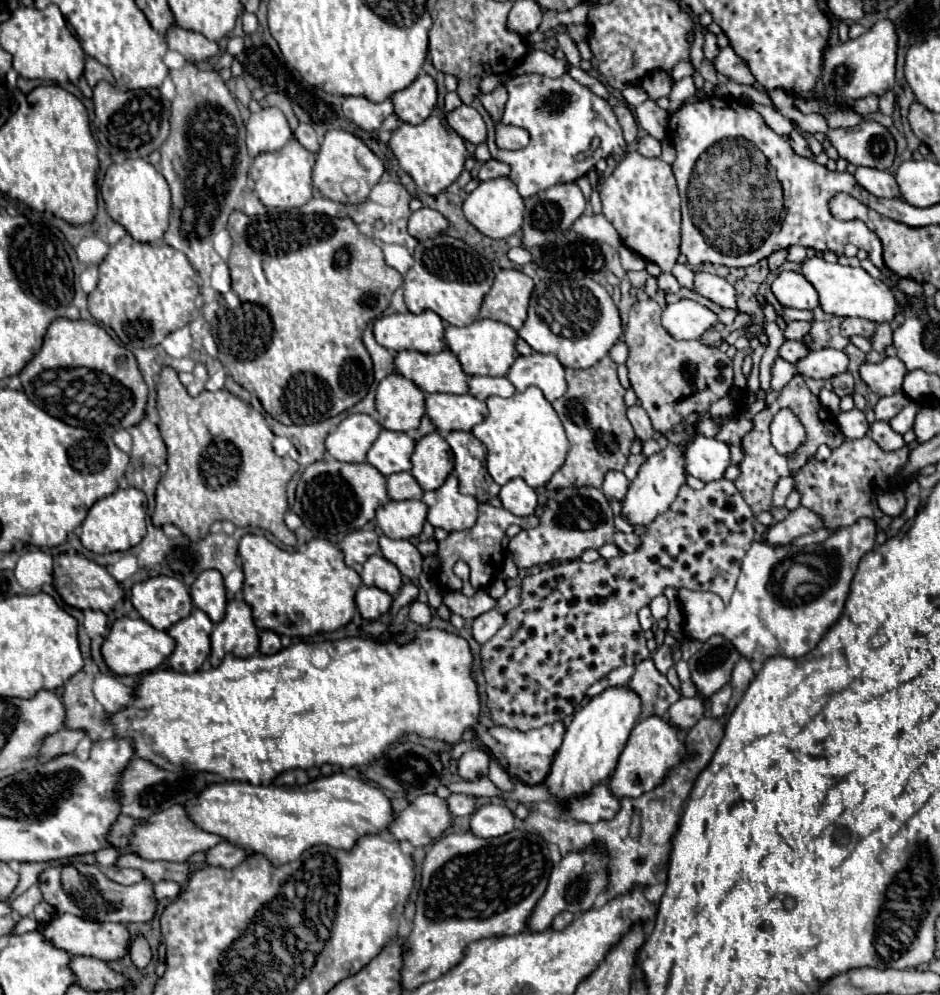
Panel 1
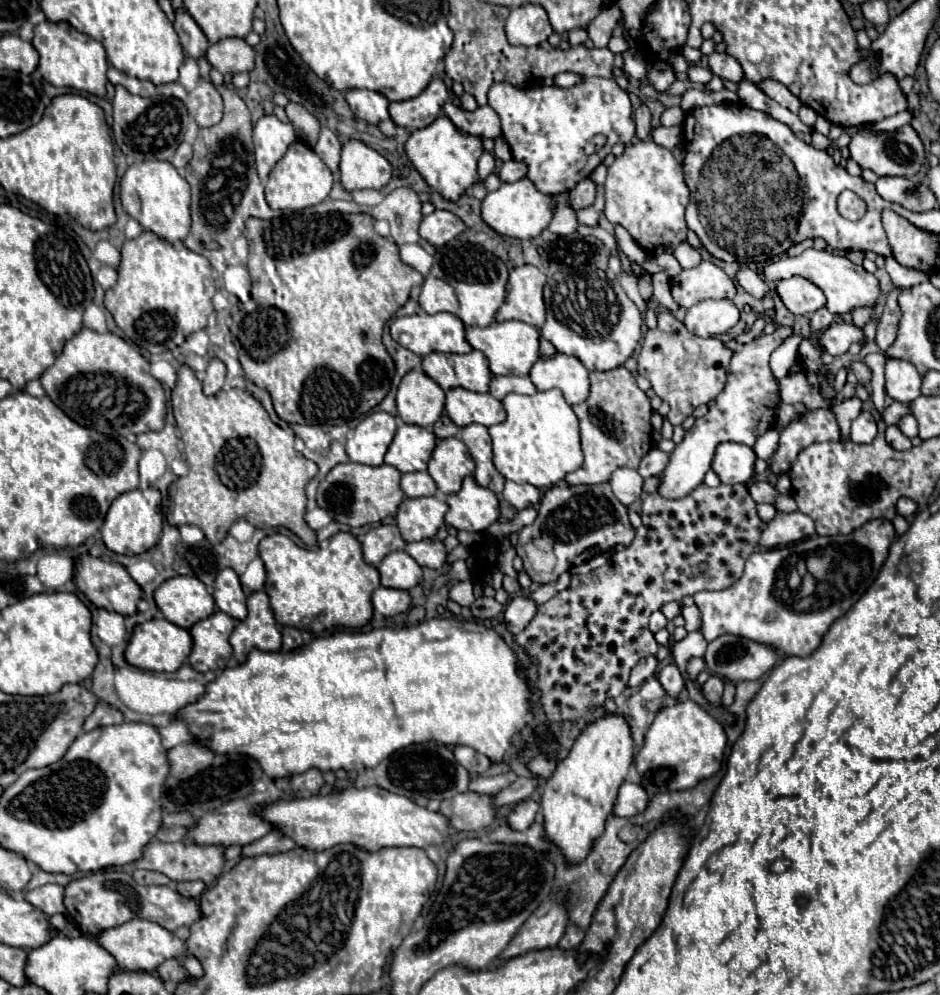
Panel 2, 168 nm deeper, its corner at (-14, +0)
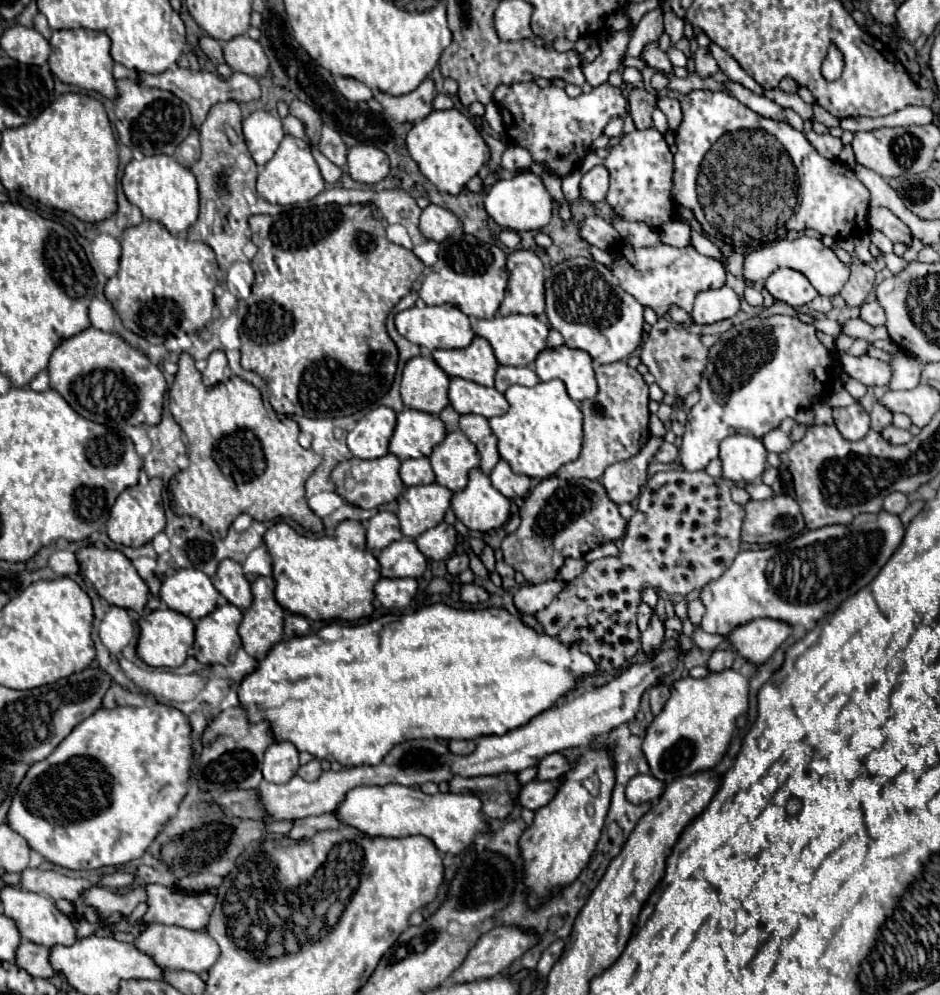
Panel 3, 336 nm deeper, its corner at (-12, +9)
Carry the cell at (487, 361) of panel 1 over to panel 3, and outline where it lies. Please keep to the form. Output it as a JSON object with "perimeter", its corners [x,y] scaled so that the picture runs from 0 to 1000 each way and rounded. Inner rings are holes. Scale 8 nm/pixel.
{"perimeter":[[[540,317],[540,319],[526,319],[526,321],[511,321],[504,323],[504,335],[521,343],[526,357],[532,367],[545,369],[562,369],[568,365],[574,353],[581,351],[583,329],[568,317]]]}

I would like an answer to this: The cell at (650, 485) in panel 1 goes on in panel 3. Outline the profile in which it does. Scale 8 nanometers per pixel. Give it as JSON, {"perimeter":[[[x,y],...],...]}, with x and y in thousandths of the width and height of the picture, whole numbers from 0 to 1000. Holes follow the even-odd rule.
{"perimeter":[[[838,317],[798,319],[789,325],[783,325],[779,331],[768,335],[764,343],[753,351],[753,363],[743,387],[745,403],[732,415],[730,435],[723,449],[723,465],[730,473],[751,471],[755,461],[764,459],[764,447],[770,439],[791,435],[811,441],[821,431],[828,431],[836,419],[847,419],[851,411],[860,411],[866,409],[866,405],[877,403],[891,381],[887,373],[889,367],[891,365],[885,353],[879,351],[870,341],[870,333],[866,327],[851,325],[849,321]]]}

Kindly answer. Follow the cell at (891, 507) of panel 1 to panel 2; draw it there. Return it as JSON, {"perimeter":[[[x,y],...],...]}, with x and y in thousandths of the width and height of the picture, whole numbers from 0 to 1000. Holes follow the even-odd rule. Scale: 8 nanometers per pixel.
{"perimeter":[[[957,501],[957,503],[955,503],[955,507],[953,507],[953,513],[955,513],[955,517],[957,517],[957,519],[962,519],[962,521],[966,521],[966,523],[968,523],[968,521],[974,517],[977,507],[974,507],[972,503]]]}

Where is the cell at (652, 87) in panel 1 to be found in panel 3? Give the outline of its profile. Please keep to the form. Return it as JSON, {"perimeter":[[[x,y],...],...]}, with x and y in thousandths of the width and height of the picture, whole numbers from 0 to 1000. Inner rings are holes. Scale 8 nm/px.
{"perimeter":[[[772,83],[772,87],[777,89],[777,93],[791,106],[796,106],[800,112],[804,112],[806,116],[811,118],[817,118],[817,120],[834,120],[834,110],[830,106],[826,106],[823,102],[811,97],[811,95],[804,95],[800,93],[798,89],[789,87],[787,83]]]}

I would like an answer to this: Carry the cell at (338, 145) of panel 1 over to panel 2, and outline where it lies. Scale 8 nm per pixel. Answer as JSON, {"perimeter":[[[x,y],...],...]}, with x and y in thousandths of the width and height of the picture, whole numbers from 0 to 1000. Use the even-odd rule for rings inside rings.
{"perimeter":[[[379,139],[364,147],[362,183],[370,193],[387,189],[404,191],[415,183],[415,179],[417,167],[404,153]]]}

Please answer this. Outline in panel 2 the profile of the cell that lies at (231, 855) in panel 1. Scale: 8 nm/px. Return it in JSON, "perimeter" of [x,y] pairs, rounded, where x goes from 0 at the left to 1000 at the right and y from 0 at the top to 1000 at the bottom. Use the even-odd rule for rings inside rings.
{"perimeter":[[[289,834],[285,840],[279,840],[277,844],[268,846],[268,848],[262,848],[262,850],[257,852],[257,860],[260,860],[260,862],[270,862],[270,860],[279,860],[279,858],[306,856],[306,854],[311,854],[311,852],[315,852],[315,848],[313,848],[309,842],[304,842],[304,840],[300,840],[298,836]]]}

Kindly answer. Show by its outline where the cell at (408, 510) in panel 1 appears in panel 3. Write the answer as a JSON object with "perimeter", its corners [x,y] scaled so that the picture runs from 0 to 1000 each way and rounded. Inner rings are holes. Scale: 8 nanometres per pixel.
{"perimeter":[[[443,487],[436,489],[426,502],[423,502],[423,522],[426,522],[426,532],[432,540],[443,542],[457,530],[464,530],[470,526],[472,516],[479,510],[481,493],[466,487]]]}

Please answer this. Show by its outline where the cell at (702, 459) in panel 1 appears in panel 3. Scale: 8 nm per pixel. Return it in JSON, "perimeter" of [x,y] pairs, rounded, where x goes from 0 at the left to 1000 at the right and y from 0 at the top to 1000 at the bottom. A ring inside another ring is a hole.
{"perimeter":[[[777,437],[766,445],[770,479],[789,487],[800,485],[817,471],[813,445],[798,437]]]}

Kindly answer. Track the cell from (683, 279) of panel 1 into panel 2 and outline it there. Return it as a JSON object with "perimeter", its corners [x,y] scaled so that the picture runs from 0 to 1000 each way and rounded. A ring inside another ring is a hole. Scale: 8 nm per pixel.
{"perimeter":[[[726,243],[719,253],[717,253],[719,261],[723,263],[726,269],[740,269],[740,265],[745,265],[745,255],[732,247],[732,243]]]}

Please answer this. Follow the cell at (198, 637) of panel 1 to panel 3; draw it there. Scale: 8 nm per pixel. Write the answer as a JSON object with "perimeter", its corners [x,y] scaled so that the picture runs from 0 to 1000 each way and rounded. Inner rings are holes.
{"perimeter":[[[245,606],[232,608],[230,614],[211,622],[206,660],[217,668],[247,666],[251,654],[257,650],[253,638],[255,624],[257,624],[257,614]]]}

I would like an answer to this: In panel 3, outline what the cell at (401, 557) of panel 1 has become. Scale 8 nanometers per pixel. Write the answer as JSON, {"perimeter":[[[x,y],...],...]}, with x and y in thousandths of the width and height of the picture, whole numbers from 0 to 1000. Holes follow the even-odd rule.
{"perimeter":[[[468,526],[462,532],[449,536],[443,542],[445,552],[460,564],[468,564],[468,562],[477,562],[483,556],[485,550],[485,532],[477,526]]]}

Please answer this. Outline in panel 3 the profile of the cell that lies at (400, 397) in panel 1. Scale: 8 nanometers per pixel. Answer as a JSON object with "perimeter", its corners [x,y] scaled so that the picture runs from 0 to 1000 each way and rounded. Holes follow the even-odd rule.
{"perimeter":[[[440,359],[432,365],[426,395],[432,409],[466,417],[477,407],[479,379],[460,359]]]}

